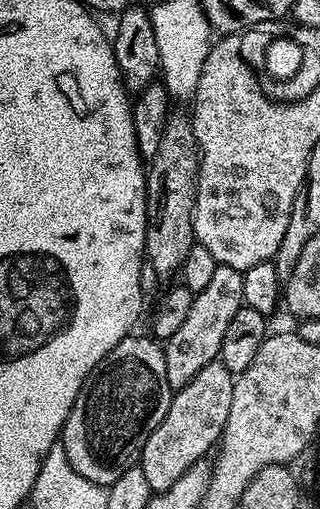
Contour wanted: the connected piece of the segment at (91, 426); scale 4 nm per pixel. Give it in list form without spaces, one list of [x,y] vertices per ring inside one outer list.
[[[129,335],[120,340],[92,369],[92,374],[84,380],[84,386],[78,391],[78,399],[74,399],[74,407],[64,424],[62,444],[66,451],[66,459],[70,459],[70,467],[78,471],[78,475],[86,475],[90,483],[109,486],[131,465],[140,460],[140,452],[150,439],[150,435],[162,423],[166,411],[172,402],[173,389],[166,379],[166,359],[163,348],[151,336],[136,337]]]

